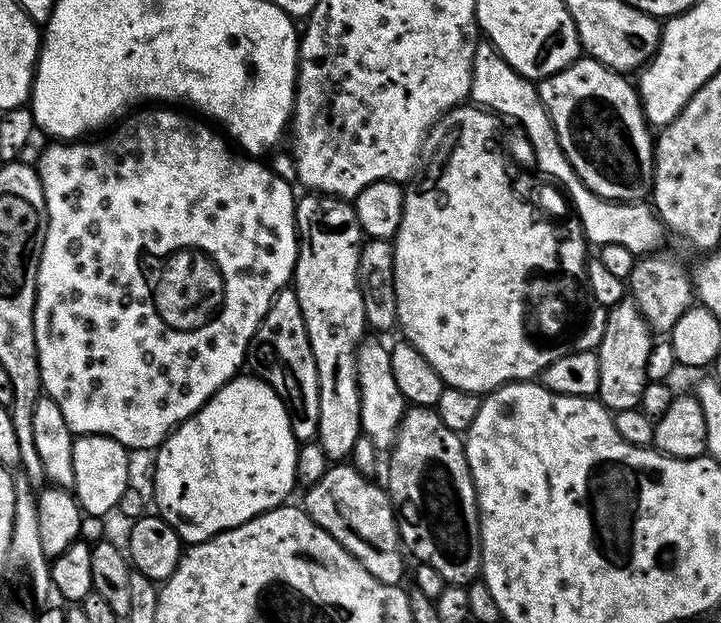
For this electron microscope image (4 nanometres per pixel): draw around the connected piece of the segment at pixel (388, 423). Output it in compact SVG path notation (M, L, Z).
M365 338L356 349L356 373L360 387L360 430L380 454L391 453L398 438L398 426L406 411L406 401L402 390L398 390L398 381L394 379L394 370L390 366L390 348L386 343Z

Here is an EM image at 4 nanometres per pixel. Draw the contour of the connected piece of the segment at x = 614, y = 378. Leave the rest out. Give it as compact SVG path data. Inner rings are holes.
M631 298L619 300L614 307L608 309L606 335L598 349L598 400L612 408L613 413L639 405L644 385L649 383L646 362L650 358L653 343L654 333Z

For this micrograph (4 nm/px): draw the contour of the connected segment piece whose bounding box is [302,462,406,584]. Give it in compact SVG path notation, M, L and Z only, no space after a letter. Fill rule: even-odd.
M348 462L333 463L304 493L302 507L309 518L326 534L330 534L346 549L378 582L400 584L404 576L405 549L400 542L400 530L396 509L388 493L369 477L363 476Z

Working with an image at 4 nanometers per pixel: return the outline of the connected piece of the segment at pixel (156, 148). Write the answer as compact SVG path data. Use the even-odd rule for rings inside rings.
M172 106L145 108L148 108L145 112L133 111L129 120L121 119L120 129L105 140L49 143L52 145L41 154L38 163L48 211L48 229L40 255L34 306L34 338L38 346L40 382L46 396L58 404L66 426L73 434L109 436L129 450L159 448L177 424L194 415L223 384L227 384L245 367L248 345L262 318L266 318L274 298L282 289L289 287L293 279L298 247L298 196L292 193L291 186L278 173L260 164L264 162L259 159L237 154L215 127L207 128L203 124L203 119L191 120L175 112Z

